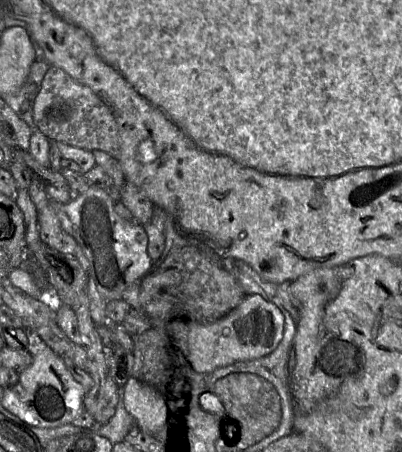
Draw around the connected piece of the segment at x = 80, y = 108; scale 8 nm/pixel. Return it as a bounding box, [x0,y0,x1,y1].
[33,66,120,160]

